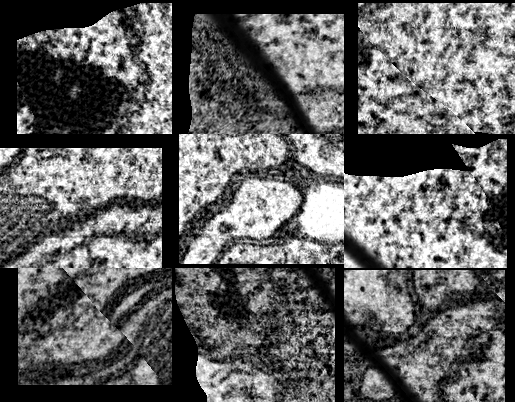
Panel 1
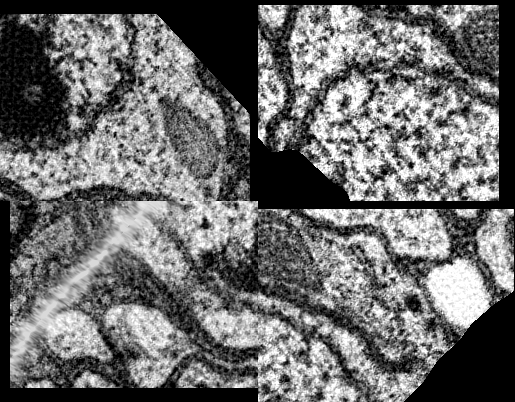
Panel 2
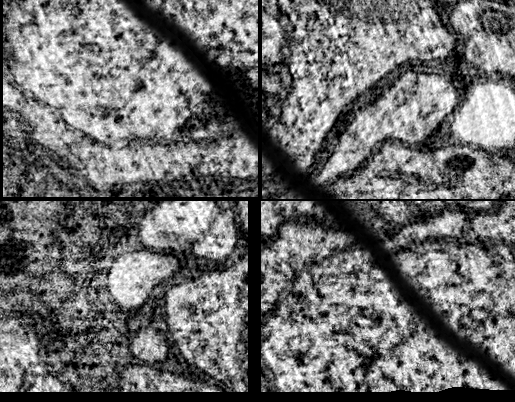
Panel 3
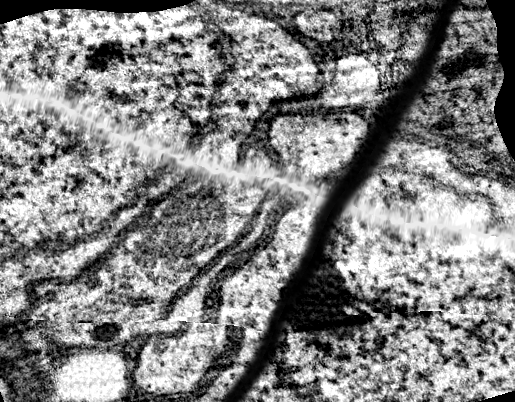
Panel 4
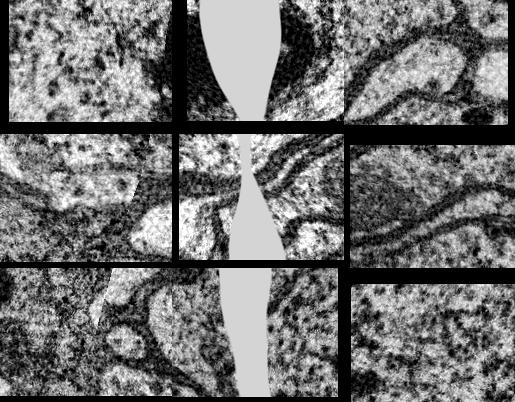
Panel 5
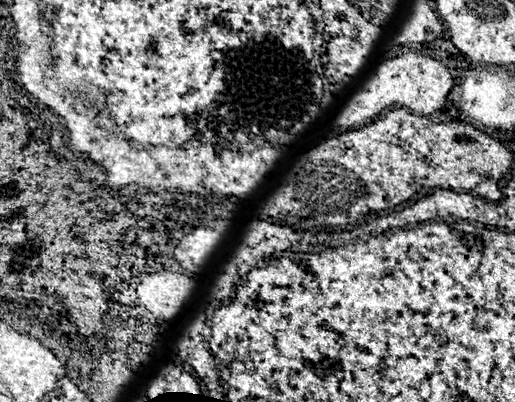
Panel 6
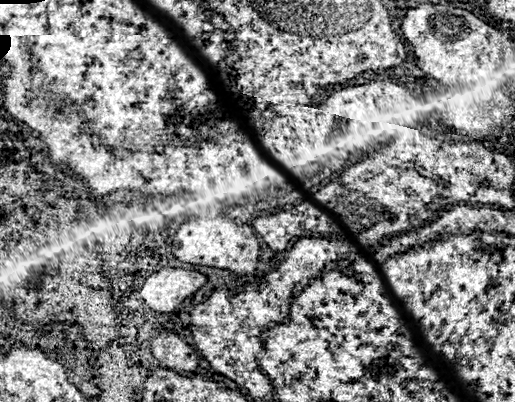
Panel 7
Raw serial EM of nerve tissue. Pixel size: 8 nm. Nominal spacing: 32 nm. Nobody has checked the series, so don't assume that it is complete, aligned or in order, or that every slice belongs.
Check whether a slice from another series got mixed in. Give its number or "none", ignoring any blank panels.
none

